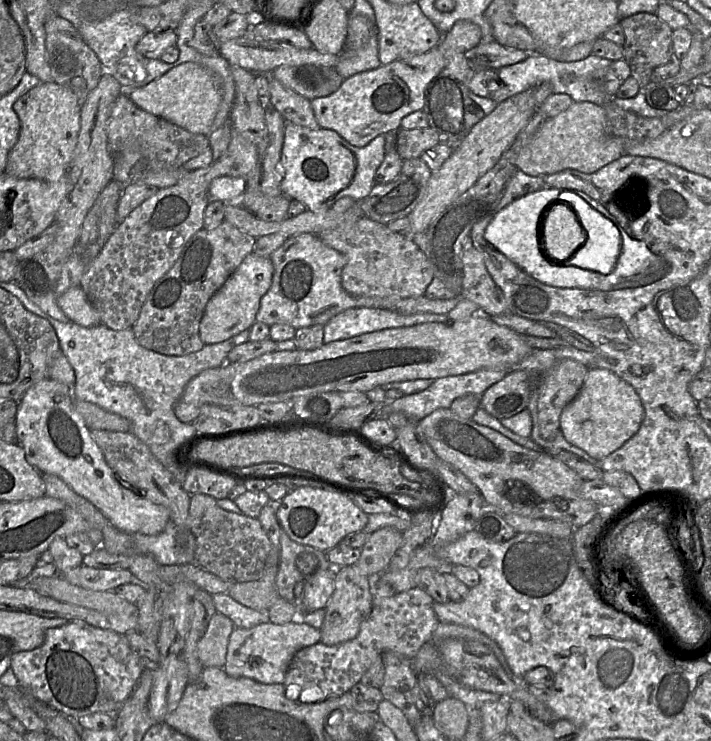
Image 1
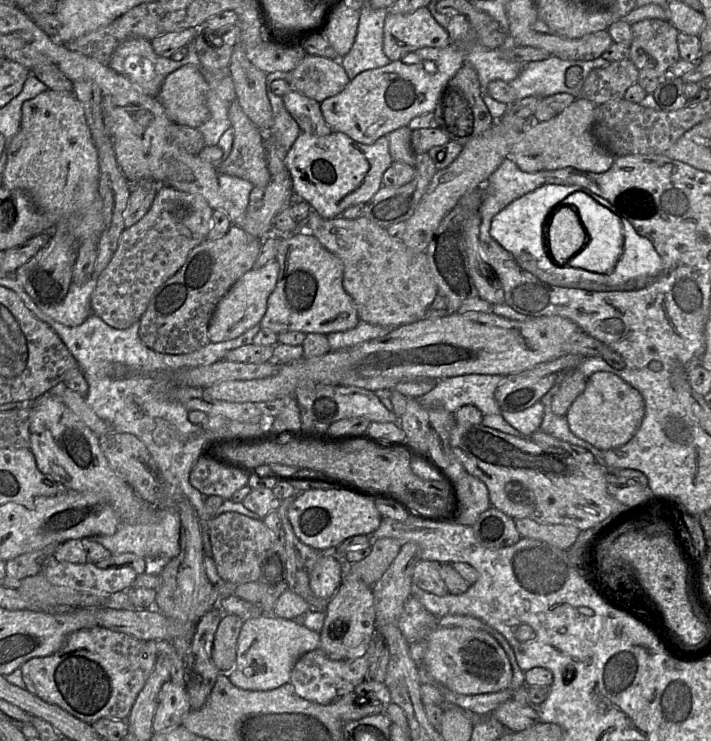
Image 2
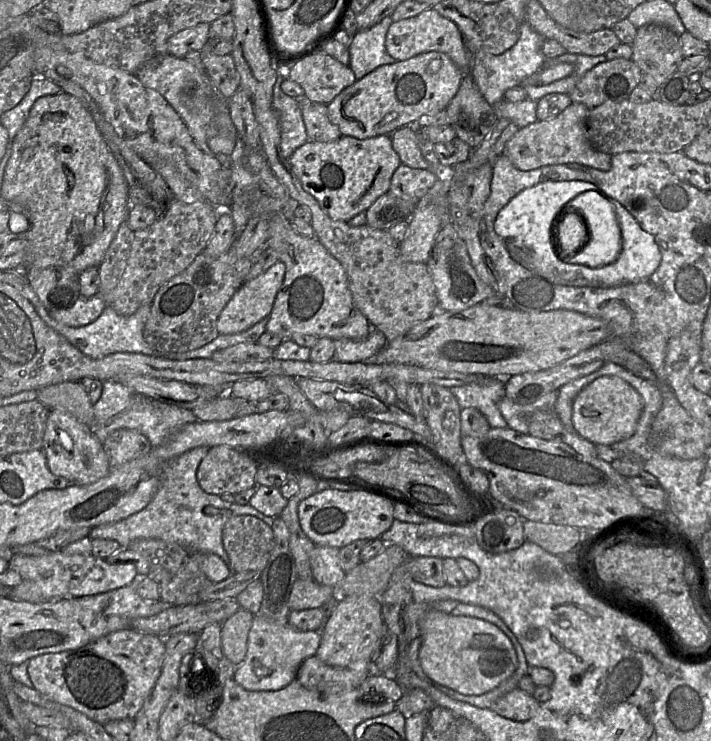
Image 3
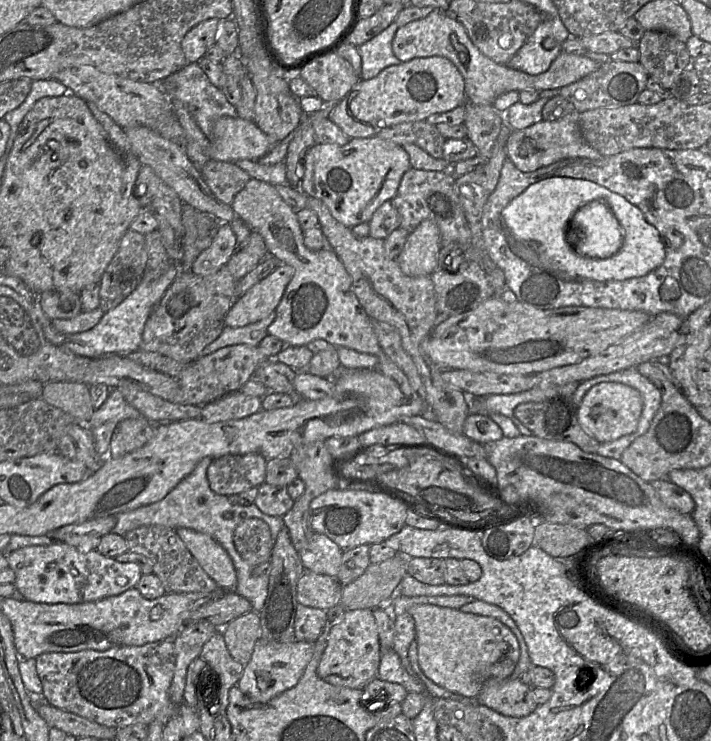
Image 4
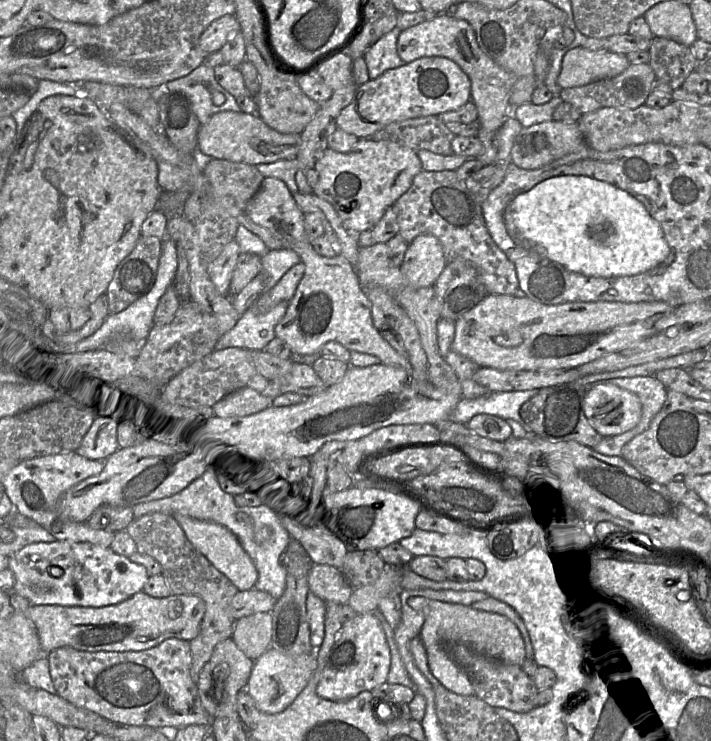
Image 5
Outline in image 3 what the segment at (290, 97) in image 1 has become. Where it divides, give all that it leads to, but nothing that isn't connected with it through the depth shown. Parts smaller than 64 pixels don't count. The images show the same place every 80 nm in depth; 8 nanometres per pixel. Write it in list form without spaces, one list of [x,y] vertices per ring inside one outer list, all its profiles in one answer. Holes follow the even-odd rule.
[[[304,95],[303,97],[295,98],[298,98],[300,103],[306,134],[309,140],[333,142],[343,136],[339,128],[329,120],[326,105],[311,101]]]

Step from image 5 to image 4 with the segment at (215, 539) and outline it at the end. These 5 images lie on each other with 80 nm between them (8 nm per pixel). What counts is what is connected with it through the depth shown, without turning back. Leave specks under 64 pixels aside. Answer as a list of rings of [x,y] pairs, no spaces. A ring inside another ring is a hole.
[[[190,528],[176,529],[204,571],[226,591],[236,591],[237,573],[228,552],[210,535]]]

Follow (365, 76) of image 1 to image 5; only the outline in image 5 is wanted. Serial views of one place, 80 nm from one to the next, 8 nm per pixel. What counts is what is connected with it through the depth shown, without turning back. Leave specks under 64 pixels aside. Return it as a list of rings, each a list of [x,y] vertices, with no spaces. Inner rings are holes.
[[[440,56],[422,57],[359,85],[352,102],[337,117],[336,125],[359,139],[369,138],[390,123],[456,110],[470,100],[471,80],[457,63]]]

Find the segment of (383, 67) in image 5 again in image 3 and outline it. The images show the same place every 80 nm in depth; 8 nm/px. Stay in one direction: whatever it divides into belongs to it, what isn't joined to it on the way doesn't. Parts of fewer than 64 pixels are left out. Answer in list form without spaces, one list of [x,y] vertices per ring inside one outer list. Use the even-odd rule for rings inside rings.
[[[387,16],[376,25],[358,31],[349,42],[349,67],[356,79],[361,79],[376,68],[392,64],[396,60],[386,51],[386,34],[393,23]]]

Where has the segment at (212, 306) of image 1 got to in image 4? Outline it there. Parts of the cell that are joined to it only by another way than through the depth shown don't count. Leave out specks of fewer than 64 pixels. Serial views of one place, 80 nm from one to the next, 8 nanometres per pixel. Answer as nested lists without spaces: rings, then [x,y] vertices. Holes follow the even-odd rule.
[[[277,265],[267,277],[236,298],[224,317],[224,325],[243,327],[269,316],[275,311],[293,275],[293,267]]]

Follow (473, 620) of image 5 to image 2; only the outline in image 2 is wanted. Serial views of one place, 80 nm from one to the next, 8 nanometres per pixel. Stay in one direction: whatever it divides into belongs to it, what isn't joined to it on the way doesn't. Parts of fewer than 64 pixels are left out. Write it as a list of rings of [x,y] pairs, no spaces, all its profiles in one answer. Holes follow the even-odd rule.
[[[437,627],[427,637],[423,665],[427,673],[448,689],[464,695],[498,692],[511,687],[513,671],[498,641],[482,630]]]

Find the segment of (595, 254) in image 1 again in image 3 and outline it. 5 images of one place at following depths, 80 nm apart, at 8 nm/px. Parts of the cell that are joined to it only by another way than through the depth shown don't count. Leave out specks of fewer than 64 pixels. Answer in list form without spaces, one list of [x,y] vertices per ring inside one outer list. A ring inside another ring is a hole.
[[[590,190],[573,198],[566,204],[566,206],[568,205],[573,213],[583,215],[588,220],[592,234],[591,240],[586,246],[569,254],[573,257],[569,262],[587,267],[601,267],[613,262],[622,250],[622,235],[611,200],[600,190]]]

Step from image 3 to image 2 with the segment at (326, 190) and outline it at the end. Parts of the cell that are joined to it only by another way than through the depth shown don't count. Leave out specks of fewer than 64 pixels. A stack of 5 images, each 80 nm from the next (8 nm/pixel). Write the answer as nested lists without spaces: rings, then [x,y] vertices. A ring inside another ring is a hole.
[[[302,131],[284,159],[291,177],[293,193],[307,202],[320,216],[330,219],[342,216],[342,213],[351,206],[365,204],[371,200],[382,187],[382,176],[392,162],[388,135],[381,136],[372,144],[362,144],[336,131],[326,136],[316,136]]]

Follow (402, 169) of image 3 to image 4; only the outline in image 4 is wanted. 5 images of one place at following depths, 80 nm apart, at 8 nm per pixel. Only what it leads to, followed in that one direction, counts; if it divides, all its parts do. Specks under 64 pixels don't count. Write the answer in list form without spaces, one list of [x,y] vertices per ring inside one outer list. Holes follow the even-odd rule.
[[[411,167],[402,176],[398,191],[392,202],[401,217],[400,227],[409,233],[422,221],[434,220],[440,230],[442,245],[471,242],[472,233],[465,218],[456,189],[456,178],[446,171],[427,171]]]

